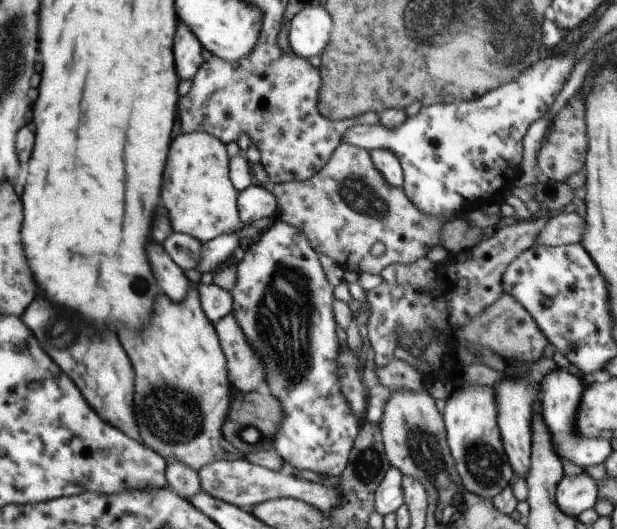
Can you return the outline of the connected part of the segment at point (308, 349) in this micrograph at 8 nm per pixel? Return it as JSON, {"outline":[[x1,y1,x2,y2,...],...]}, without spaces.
{"outline":[[275,218,267,232,264,232,257,240,245,247,245,258,236,266,236,284,232,295,232,314,238,326,243,330,244,338,250,345,250,348,256,353,260,359,264,369,264,380,266,385,264,390,268,391,278,402,282,409,283,419,280,421,279,429,274,437,272,446,274,452,287,464,299,470,310,470,319,475,325,474,329,477,341,475,346,468,349,454,354,446,354,441,359,435,361,424,358,417,354,414,350,405,346,402,340,390,338,378,338,359,340,356,340,345,337,338,337,324,333,309,334,304,334,287,327,280,323,268,318,260,318,254,310,246,305,234,299,233,293,226,286,224]]}

